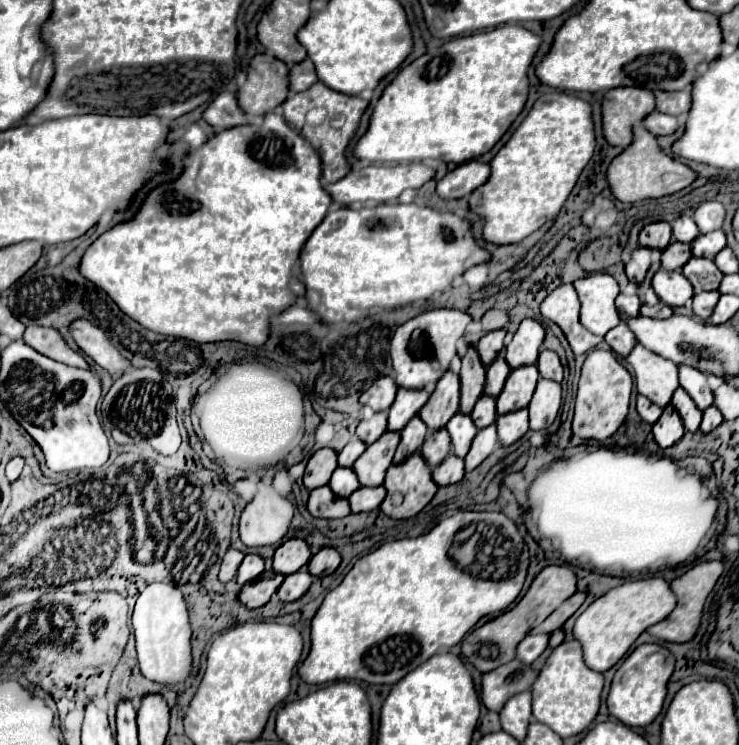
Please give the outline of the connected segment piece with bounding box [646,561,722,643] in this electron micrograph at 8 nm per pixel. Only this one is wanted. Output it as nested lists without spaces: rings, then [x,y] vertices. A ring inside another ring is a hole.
[[[700,561],[700,563],[694,563],[684,575],[672,579],[670,587],[672,587],[672,593],[678,597],[678,603],[676,603],[672,613],[668,613],[660,623],[652,625],[646,633],[650,633],[656,639],[662,639],[662,641],[676,641],[676,643],[688,641],[698,631],[700,615],[702,615],[702,609],[706,603],[706,595],[712,591],[720,573],[722,573],[720,561]]]

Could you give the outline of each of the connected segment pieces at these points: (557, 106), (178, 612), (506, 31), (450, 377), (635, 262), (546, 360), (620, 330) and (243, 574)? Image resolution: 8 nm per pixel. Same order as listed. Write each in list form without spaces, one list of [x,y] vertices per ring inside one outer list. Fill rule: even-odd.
[[[546,93],[536,99],[512,137],[492,157],[486,183],[468,197],[470,211],[480,215],[482,239],[508,245],[524,239],[554,219],[594,151],[592,109],[568,93]]]
[[[174,583],[148,585],[132,611],[138,667],[144,677],[162,683],[176,683],[190,675],[190,623],[182,593]]]
[[[500,25],[492,31],[482,31],[482,33],[468,35],[468,37],[456,37],[456,39],[444,43],[442,47],[438,47],[436,51],[426,51],[422,57],[414,59],[410,65],[400,67],[398,73],[394,75],[394,79],[382,89],[382,95],[372,109],[372,117],[370,117],[366,133],[352,147],[352,157],[360,159],[360,161],[372,161],[372,163],[412,163],[412,161],[422,161],[422,159],[440,159],[450,165],[460,165],[472,157],[478,157],[478,155],[490,151],[494,147],[494,143],[506,133],[506,129],[518,117],[518,113],[522,111],[522,107],[526,103],[526,95],[528,95],[526,67],[530,65],[538,45],[540,45],[540,37],[536,37],[528,29],[518,27],[518,25]]]
[[[446,371],[436,383],[428,403],[420,409],[420,419],[430,431],[436,431],[448,423],[448,419],[460,409],[460,379],[456,373]]]
[[[636,247],[630,255],[630,261],[626,263],[626,275],[636,285],[644,279],[648,267],[650,267],[650,253],[648,247]]]
[[[540,349],[540,359],[536,361],[536,369],[540,371],[540,377],[544,377],[544,379],[562,381],[562,365],[554,351]]]
[[[622,323],[616,325],[612,331],[608,331],[606,337],[604,337],[604,341],[606,341],[608,347],[610,347],[614,353],[618,353],[620,357],[628,355],[630,349],[634,347],[634,343],[636,343],[636,339],[632,337],[632,331],[630,331],[626,325],[622,325]]]
[[[246,555],[240,563],[240,571],[236,573],[236,583],[244,585],[252,579],[256,579],[264,571],[264,561],[258,555]]]

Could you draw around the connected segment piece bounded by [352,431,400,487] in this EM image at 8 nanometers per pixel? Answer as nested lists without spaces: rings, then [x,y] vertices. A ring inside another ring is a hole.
[[[386,431],[376,443],[366,447],[366,451],[364,451],[364,455],[360,455],[360,459],[356,459],[352,469],[356,471],[362,485],[368,485],[368,487],[382,485],[384,473],[392,463],[398,441],[400,441],[400,433]]]

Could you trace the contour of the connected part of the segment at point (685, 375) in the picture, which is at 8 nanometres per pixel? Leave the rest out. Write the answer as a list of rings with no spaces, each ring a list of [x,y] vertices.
[[[680,365],[680,367],[678,367],[678,375],[680,375],[680,387],[694,399],[694,403],[696,403],[700,409],[706,409],[706,407],[712,405],[710,387],[708,387],[704,375],[702,375],[698,369]]]

